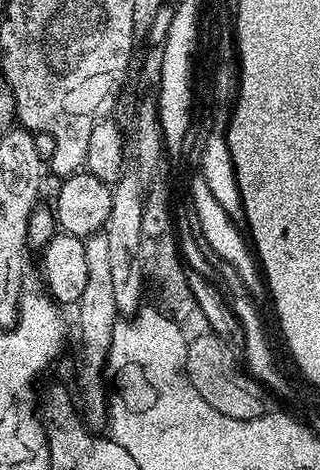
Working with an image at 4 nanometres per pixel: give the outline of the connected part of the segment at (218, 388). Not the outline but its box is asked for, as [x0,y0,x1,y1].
[185,332,266,420]

